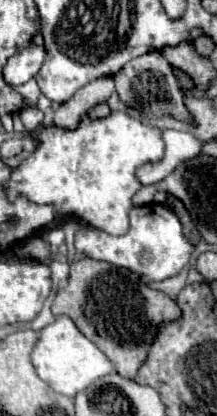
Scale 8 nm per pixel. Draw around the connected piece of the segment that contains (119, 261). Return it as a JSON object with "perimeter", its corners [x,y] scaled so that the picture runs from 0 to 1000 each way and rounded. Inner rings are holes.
{"perimeter":[[[756,490],[618,495],[599,505],[590,524],[599,524],[599,548],[562,567],[516,567],[415,538],[378,543],[341,572],[350,601],[369,611],[424,615],[433,625],[488,625],[525,639],[590,644],[590,649],[645,659],[645,668],[673,683],[811,663],[866,635],[876,611],[885,611],[885,587],[857,577],[820,519],[774,495],[756,495]]]}

